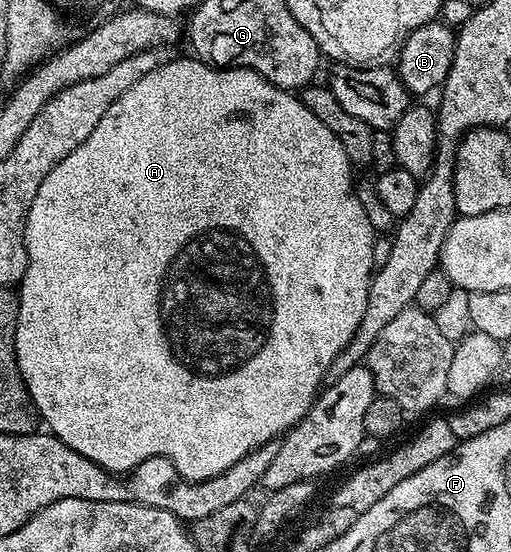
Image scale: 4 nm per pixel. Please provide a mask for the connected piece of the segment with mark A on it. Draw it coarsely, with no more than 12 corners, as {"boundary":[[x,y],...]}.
{"boundary":[[165,60],[42,179],[52,436],[205,481],[308,414],[377,234],[261,73]]}

